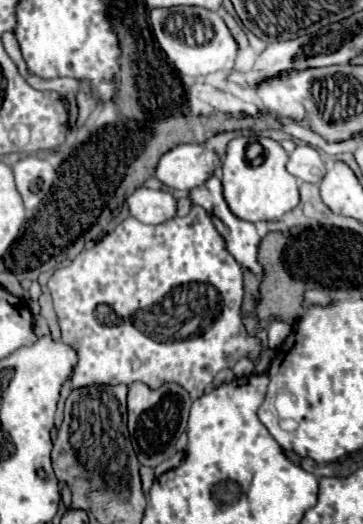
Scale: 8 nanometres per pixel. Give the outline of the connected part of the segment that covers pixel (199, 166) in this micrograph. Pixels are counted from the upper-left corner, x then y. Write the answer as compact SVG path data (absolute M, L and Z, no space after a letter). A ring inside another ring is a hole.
M184 143L176 145L168 153L160 157L154 169L154 177L168 189L194 189L202 185L210 175L214 173L214 167L206 163L202 145L196 143Z

